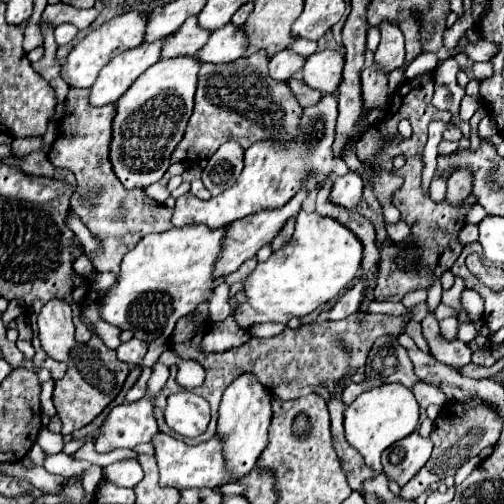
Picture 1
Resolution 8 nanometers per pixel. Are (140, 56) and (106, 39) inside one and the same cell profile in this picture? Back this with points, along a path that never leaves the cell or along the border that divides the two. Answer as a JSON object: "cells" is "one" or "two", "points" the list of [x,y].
{"cells":"two","points":[[90,89],[92,84],[99,78],[104,66],[108,65],[108,62],[111,62],[122,52],[139,46],[144,41]]}

